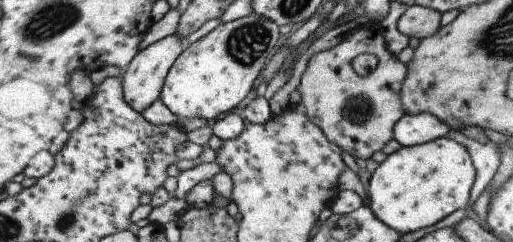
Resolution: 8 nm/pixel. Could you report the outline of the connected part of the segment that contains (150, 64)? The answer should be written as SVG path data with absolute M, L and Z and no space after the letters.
M175 34L163 37L136 52L120 78L123 99L135 112L142 111L159 99L165 75L180 53L182 53L180 37Z

